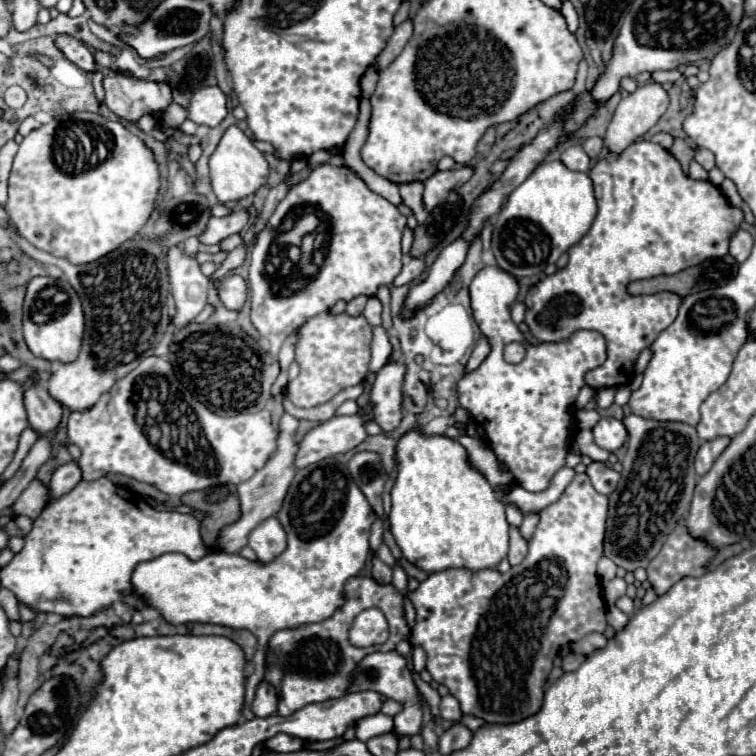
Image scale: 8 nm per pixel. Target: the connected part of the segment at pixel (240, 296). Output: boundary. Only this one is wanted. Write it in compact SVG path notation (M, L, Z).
M230 274L224 278L224 282L220 284L220 292L218 292L222 304L228 310L240 310L248 298L248 286L246 280L240 278L238 274Z

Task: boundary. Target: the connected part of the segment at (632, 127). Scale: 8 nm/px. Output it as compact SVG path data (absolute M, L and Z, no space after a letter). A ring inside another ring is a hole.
M644 84L636 92L622 98L606 130L606 150L614 154L624 152L660 120L666 108L668 94L660 84Z

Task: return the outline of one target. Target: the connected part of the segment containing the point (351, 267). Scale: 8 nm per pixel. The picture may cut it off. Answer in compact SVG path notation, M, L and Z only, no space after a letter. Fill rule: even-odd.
M320 164L312 168L312 172L296 186L292 186L286 194L286 198L276 206L268 226L258 234L258 240L252 248L252 264L250 264L250 304L252 304L252 324L256 330L270 342L272 354L276 354L284 342L284 338L294 332L298 326L302 326L306 320L314 318L316 314L326 312L332 308L338 300L350 302L356 296L368 296L372 298L380 286L388 286L394 282L394 278L402 270L402 230L406 226L406 216L398 212L394 204L384 200L382 196L374 194L362 178L358 178L350 168L346 166L330 166L330 164ZM302 214L316 214L320 220L320 234L326 234L326 254L324 262L318 268L316 274L296 274L296 264L288 262L288 254L284 252L286 246L280 242L280 234L288 232L296 220L302 218Z

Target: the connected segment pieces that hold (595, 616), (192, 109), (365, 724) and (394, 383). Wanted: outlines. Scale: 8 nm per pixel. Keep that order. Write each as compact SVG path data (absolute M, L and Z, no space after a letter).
M576 474L564 494L540 510L540 524L528 540L528 554L522 564L512 566L504 574L496 568L448 568L430 574L428 580L410 592L416 608L412 642L426 650L426 670L438 684L450 690L464 714L482 718L486 724L512 724L538 714L544 702L544 686L560 646L592 632L604 632L606 606L596 566L604 554L606 514L608 496L596 492L586 474Z
M218 86L200 88L190 100L188 118L196 124L218 126L226 118L226 94Z
M374 714L368 718L362 718L356 722L356 738L362 742L368 742L374 736L392 732L394 728L394 718L386 714Z
M388 362L380 368L376 382L370 390L374 422L384 430L394 430L402 420L402 382L406 366Z

